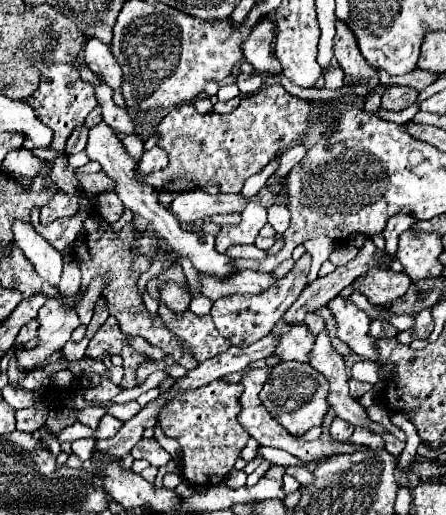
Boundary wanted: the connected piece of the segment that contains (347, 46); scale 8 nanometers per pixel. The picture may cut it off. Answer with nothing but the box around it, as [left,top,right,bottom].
[334,23,378,91]

